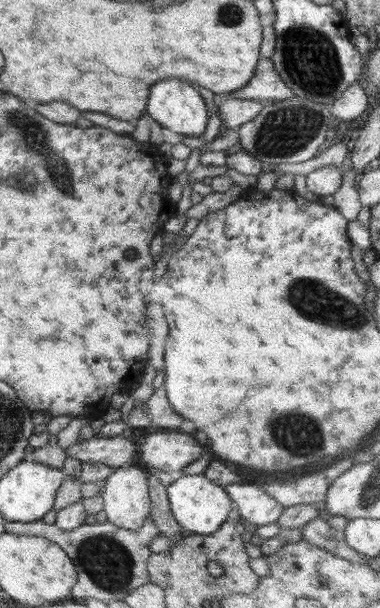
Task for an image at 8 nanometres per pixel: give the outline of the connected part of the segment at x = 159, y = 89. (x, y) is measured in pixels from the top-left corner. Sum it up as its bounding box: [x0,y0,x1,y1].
[145,77,208,137]

